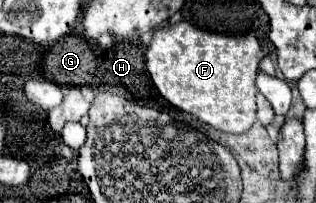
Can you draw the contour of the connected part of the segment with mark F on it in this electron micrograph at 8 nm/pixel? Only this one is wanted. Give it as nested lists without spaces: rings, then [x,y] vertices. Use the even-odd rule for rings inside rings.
[[[179,21],[175,25],[165,25],[153,33],[151,45],[147,47],[145,59],[147,59],[147,71],[151,75],[153,85],[157,87],[159,95],[167,99],[173,107],[197,117],[199,121],[211,125],[213,129],[225,131],[225,133],[245,133],[253,123],[257,115],[255,105],[255,77],[259,69],[259,51],[261,45],[257,37],[251,33],[243,35],[221,35],[203,31],[189,21]]]

